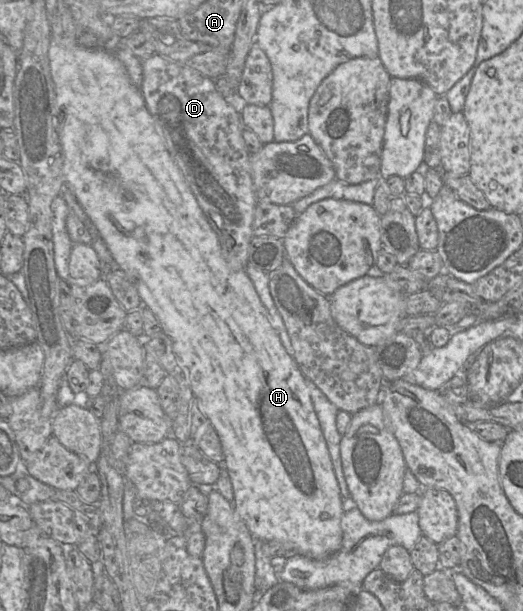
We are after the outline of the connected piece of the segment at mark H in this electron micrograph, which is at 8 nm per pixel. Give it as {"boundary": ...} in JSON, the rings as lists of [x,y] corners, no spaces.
{"boundary":[[[51,39],[48,58],[55,88],[56,131],[62,148],[65,185],[75,195],[98,235],[106,244],[114,265],[132,278],[142,305],[153,312],[161,324],[162,331],[171,339],[173,352],[187,372],[192,393],[220,439],[224,455],[223,467],[227,470],[232,483],[235,511],[254,539],[280,541],[289,544],[294,552],[314,559],[325,558],[335,553],[342,545],[341,519],[344,511],[354,507],[355,503],[351,498],[343,500],[340,494],[328,447],[306,385],[307,379],[294,358],[287,353],[279,334],[270,324],[266,309],[245,269],[234,271],[226,263],[218,236],[201,210],[182,172],[171,158],[163,135],[146,107],[141,89],[131,82],[125,66],[111,52],[90,50],[78,44],[74,48],[66,48]]]}

